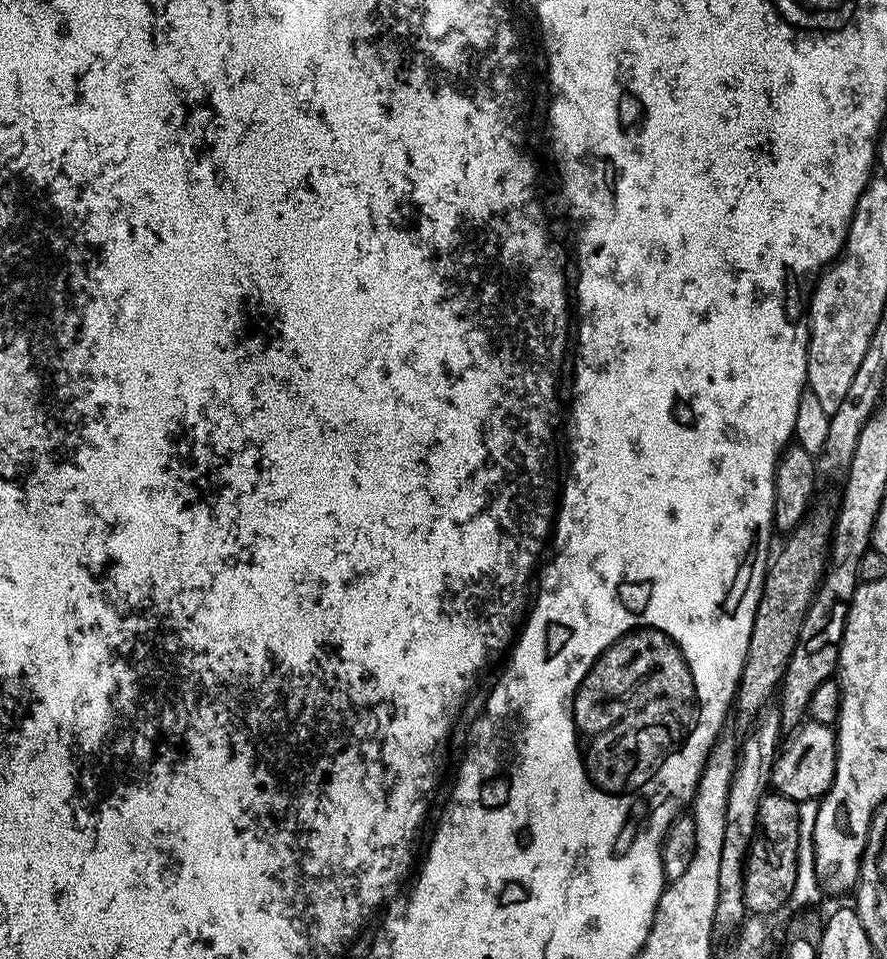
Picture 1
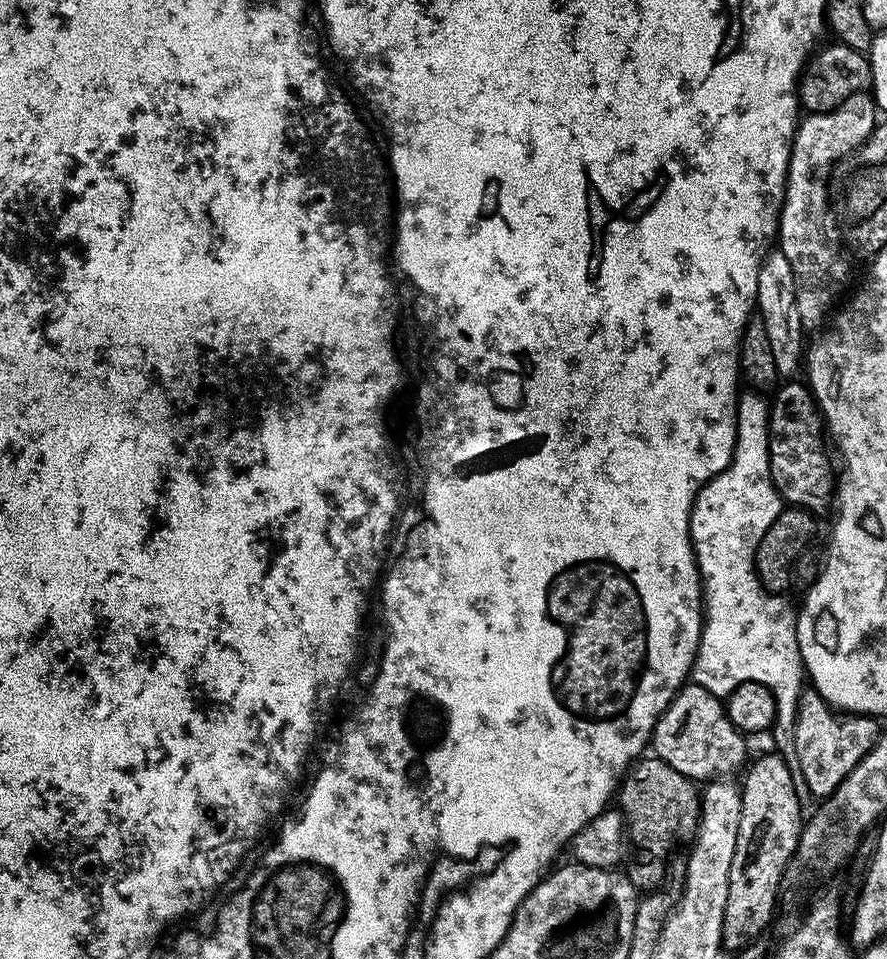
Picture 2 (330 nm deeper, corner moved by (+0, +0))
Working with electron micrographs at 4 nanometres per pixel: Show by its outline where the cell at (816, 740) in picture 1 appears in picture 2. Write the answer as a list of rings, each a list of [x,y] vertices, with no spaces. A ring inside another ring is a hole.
[[[688,682],[676,693],[670,706],[658,718],[652,732],[650,748],[651,751],[656,751],[653,752],[655,759],[674,766],[678,774],[689,780],[715,782],[731,777],[731,772],[739,773],[745,767],[749,756],[748,744],[744,740],[747,740],[745,733],[736,729],[734,722],[730,722],[725,701],[710,694],[710,690],[702,685]]]

